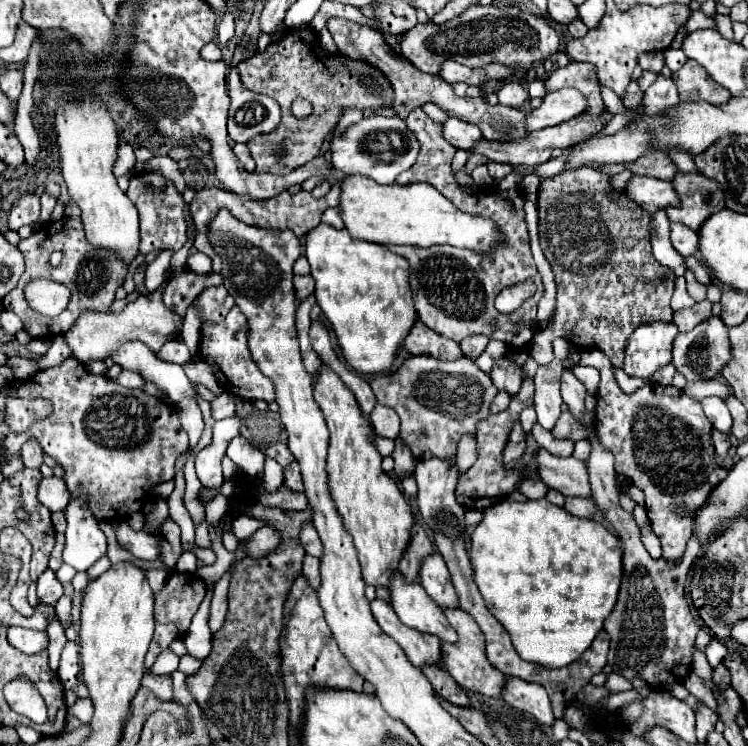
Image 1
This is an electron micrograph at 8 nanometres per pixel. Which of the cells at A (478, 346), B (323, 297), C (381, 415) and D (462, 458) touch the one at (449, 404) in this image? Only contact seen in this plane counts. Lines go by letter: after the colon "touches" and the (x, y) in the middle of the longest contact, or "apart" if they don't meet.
A: touches (469, 358)
B: touches (377, 374)
C: touches (394, 412)
D: touches (459, 441)

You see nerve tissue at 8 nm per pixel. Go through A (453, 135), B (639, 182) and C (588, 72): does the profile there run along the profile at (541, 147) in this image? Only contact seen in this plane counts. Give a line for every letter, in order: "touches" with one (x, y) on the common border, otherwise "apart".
A: touches (475, 144)
B: apart
C: touches (594, 113)

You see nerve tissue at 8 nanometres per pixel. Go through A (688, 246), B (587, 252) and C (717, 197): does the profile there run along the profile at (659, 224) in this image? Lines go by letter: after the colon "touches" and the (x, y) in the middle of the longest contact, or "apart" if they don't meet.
A: touches (672, 243)
B: touches (652, 251)
C: touches (667, 215)

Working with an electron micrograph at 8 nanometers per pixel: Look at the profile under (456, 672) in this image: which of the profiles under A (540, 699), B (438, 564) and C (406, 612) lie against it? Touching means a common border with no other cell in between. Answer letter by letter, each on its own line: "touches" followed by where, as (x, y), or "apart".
A: touches (505, 687)
B: touches (451, 608)
C: touches (453, 627)

